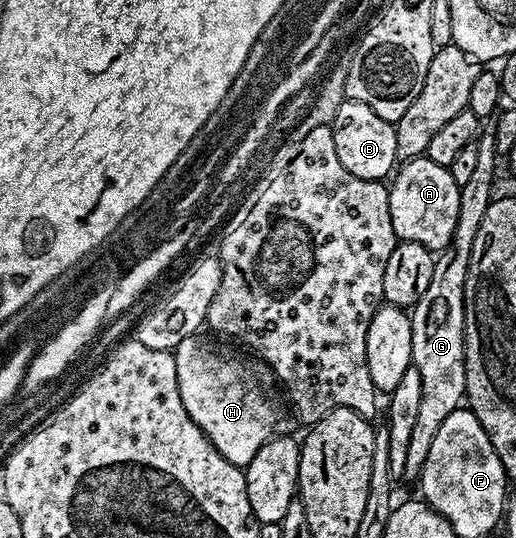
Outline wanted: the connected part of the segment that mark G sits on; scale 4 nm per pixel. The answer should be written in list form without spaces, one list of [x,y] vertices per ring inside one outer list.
[[[492,126],[481,129],[476,141],[476,167],[472,178],[460,186],[460,218],[456,218],[456,230],[452,230],[452,242],[437,253],[432,282],[428,282],[428,290],[414,303],[410,312],[412,322],[412,367],[420,374],[420,407],[416,413],[416,426],[412,426],[412,438],[408,438],[408,458],[406,459],[405,479],[417,481],[422,475],[422,467],[428,458],[428,450],[432,450],[432,438],[436,438],[436,430],[444,423],[444,418],[456,409],[463,407],[466,398],[466,315],[464,314],[464,278],[468,278],[468,262],[472,258],[472,242],[476,242],[476,230],[480,230],[480,222],[484,218],[484,210],[488,210],[491,200],[495,199],[494,171],[498,168],[500,157],[496,150],[496,130]]]

